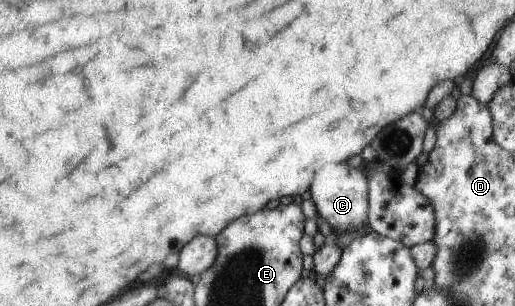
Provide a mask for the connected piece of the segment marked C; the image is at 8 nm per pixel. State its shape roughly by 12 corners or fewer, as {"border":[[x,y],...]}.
{"border":[[341,162],[319,170],[310,192],[333,232],[367,224],[363,170]]}

